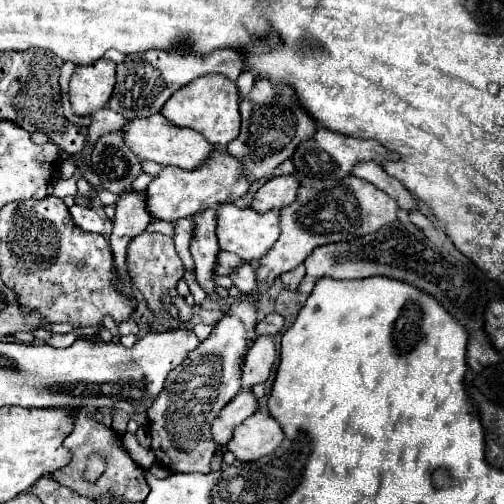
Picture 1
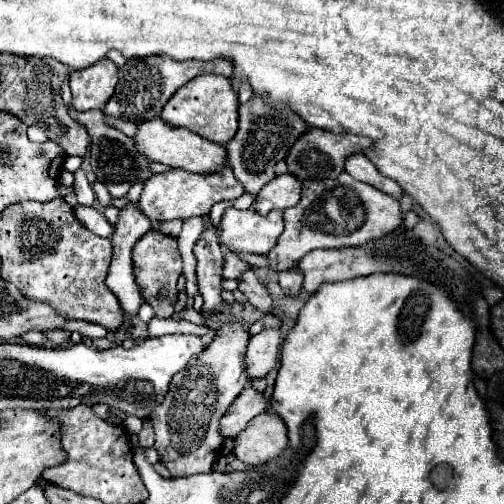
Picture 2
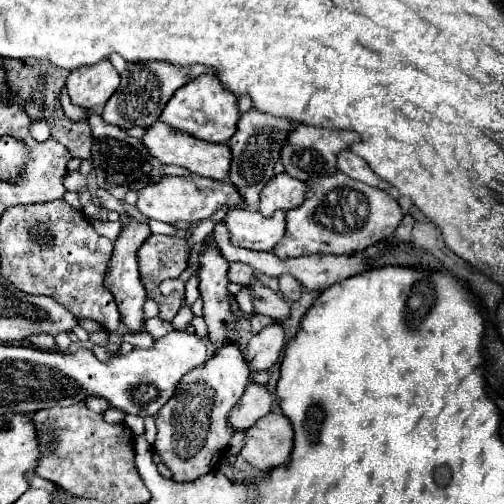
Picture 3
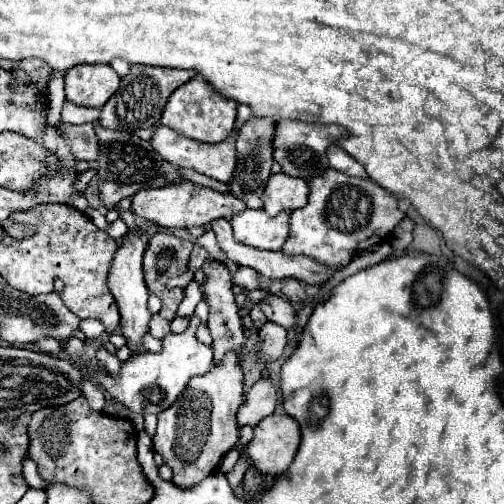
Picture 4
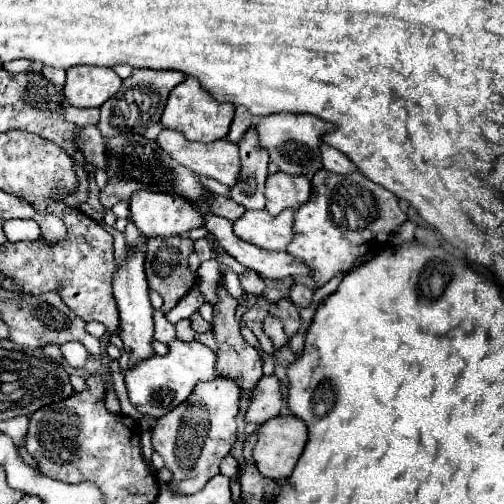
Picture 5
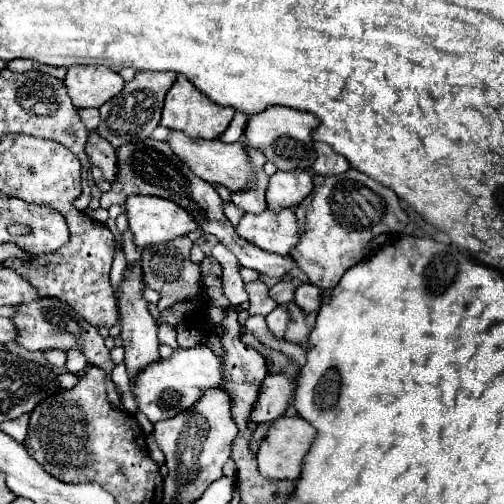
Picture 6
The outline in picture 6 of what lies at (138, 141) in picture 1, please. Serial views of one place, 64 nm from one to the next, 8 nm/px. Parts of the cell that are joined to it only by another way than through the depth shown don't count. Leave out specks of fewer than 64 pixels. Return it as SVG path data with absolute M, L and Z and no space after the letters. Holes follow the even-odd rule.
M170 132L166 142L172 146L176 156L180 156L180 160L184 160L192 168L192 172L196 176L200 176L202 180L206 180L210 184L220 184L220 186L228 188L230 192L242 192L242 190L248 190L256 180L256 172L252 168L252 162L248 158L248 152L242 142L224 144L216 138L200 140L200 138L188 138L182 132Z

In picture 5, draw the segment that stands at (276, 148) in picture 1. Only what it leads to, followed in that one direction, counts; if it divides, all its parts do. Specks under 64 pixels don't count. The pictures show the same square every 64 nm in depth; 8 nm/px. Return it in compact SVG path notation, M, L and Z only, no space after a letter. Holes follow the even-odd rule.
M250 128L240 140L240 158L242 158L242 176L240 184L230 190L230 198L242 204L246 210L264 208L264 184L268 178L268 154L260 144L256 144L254 128Z

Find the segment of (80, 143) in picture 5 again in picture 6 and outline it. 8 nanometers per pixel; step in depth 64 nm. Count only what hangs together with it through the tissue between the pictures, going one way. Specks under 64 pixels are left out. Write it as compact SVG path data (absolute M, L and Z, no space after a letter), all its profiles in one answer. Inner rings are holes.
M90 132L88 144L86 144L86 154L88 154L88 158L90 158L90 162L94 166L100 166L100 170L104 172L104 178L108 182L114 182L116 180L116 176L118 176L118 166L114 164L114 162L118 162L116 148L112 148L96 132Z

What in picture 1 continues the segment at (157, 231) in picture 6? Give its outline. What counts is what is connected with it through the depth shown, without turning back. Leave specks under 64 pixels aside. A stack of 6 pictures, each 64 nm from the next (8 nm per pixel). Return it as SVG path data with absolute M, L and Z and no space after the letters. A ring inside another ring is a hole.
M216 150L216 160L212 160L208 168L198 168L196 172L164 166L160 174L146 188L146 208L154 220L172 222L172 220L180 220L180 218L188 218L198 212L204 212L216 204L224 204L232 196L236 200L244 196L248 188L250 184L248 180L244 180L244 176L240 176L240 166L236 164L236 160L232 160L228 152Z

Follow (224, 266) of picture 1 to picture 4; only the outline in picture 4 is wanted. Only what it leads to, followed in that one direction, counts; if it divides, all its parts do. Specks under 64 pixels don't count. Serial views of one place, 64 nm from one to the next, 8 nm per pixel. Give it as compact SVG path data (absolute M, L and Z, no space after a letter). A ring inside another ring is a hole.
M240 268L240 270L234 274L234 278L232 278L232 280L236 280L236 284L238 284L238 286L242 286L242 290L244 290L244 292L250 292L250 290L260 288L258 274L256 274L252 268Z

